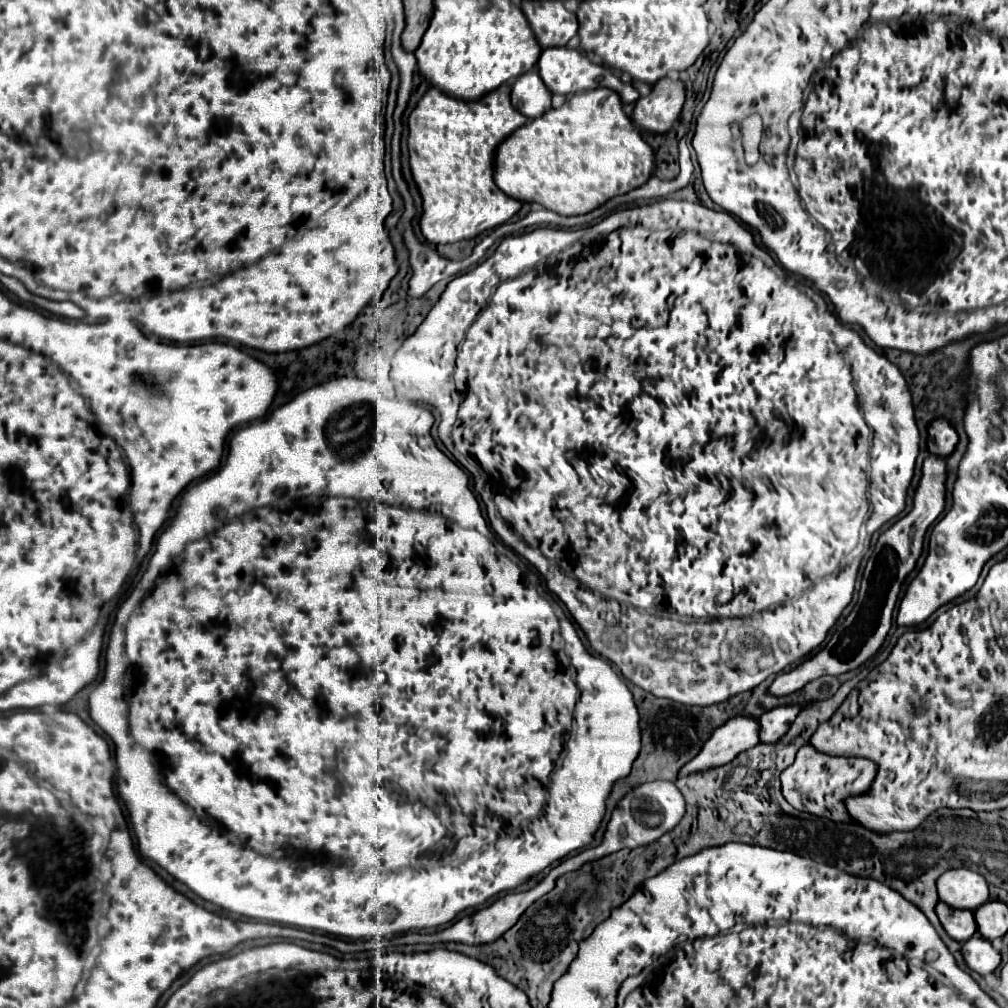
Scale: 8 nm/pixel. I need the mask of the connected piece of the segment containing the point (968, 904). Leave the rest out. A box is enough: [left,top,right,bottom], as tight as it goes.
[937,868,989,910]

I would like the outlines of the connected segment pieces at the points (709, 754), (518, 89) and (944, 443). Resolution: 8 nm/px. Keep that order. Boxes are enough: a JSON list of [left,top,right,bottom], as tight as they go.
[[677,716,759,778],[511,70,551,118],[927,418,959,458]]

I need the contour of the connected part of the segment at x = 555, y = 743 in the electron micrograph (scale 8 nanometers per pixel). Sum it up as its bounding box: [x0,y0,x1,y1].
[89,378,641,940]

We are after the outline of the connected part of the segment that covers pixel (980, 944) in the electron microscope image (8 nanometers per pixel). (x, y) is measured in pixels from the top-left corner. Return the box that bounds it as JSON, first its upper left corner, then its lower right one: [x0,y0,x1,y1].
[963,934,1001,976]

